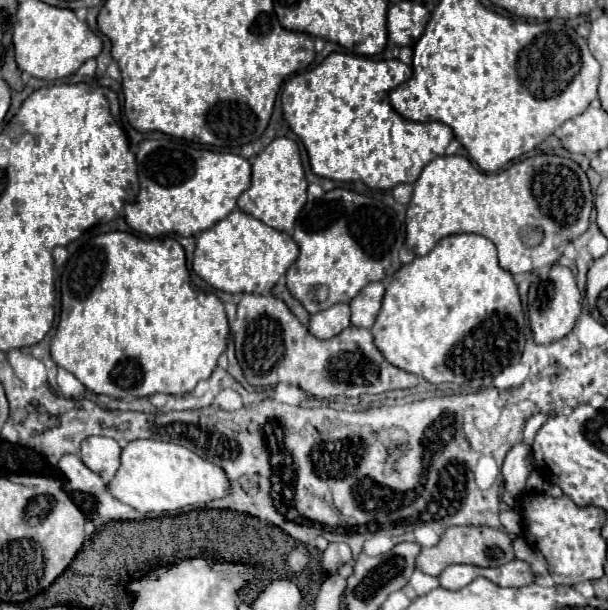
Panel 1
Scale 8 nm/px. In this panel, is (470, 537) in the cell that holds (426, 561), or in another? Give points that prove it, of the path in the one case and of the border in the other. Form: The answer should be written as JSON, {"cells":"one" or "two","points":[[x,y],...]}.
{"cells":"one","points":[[466,556]]}

